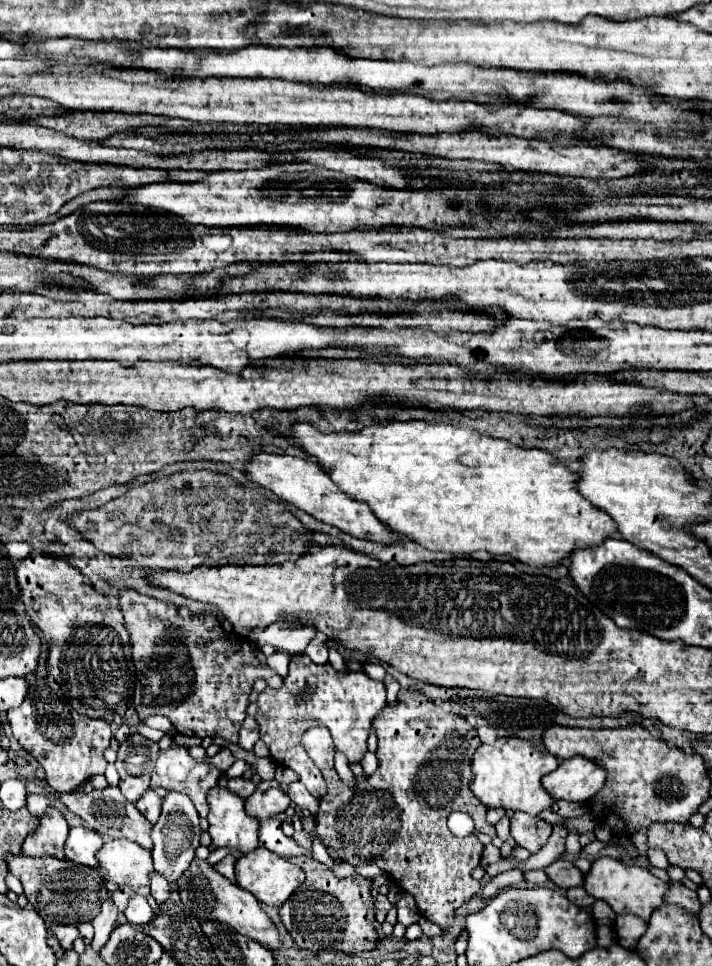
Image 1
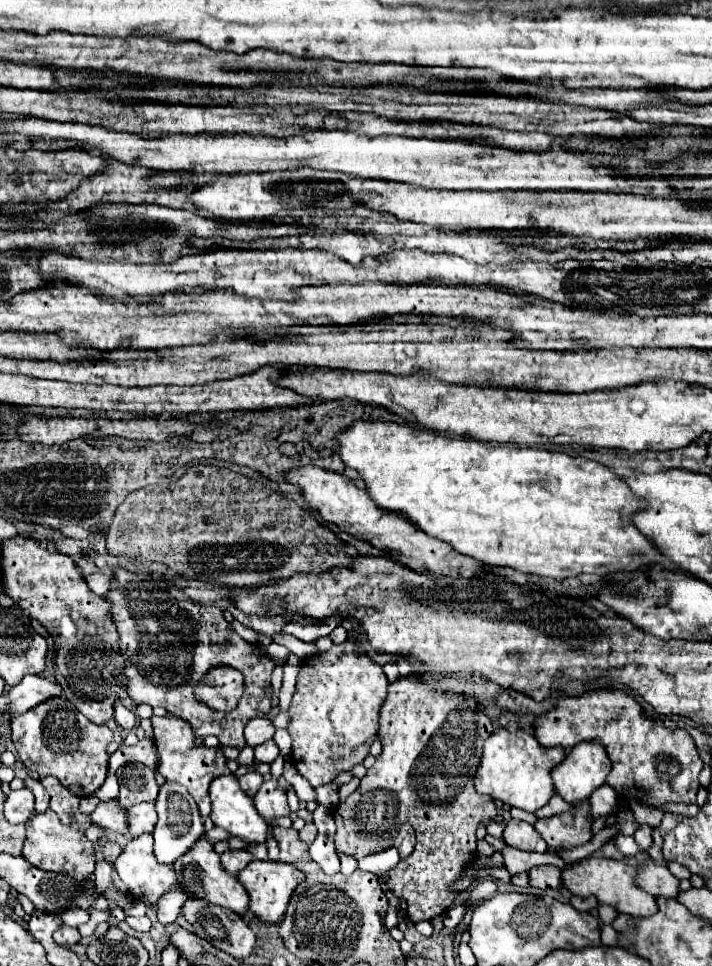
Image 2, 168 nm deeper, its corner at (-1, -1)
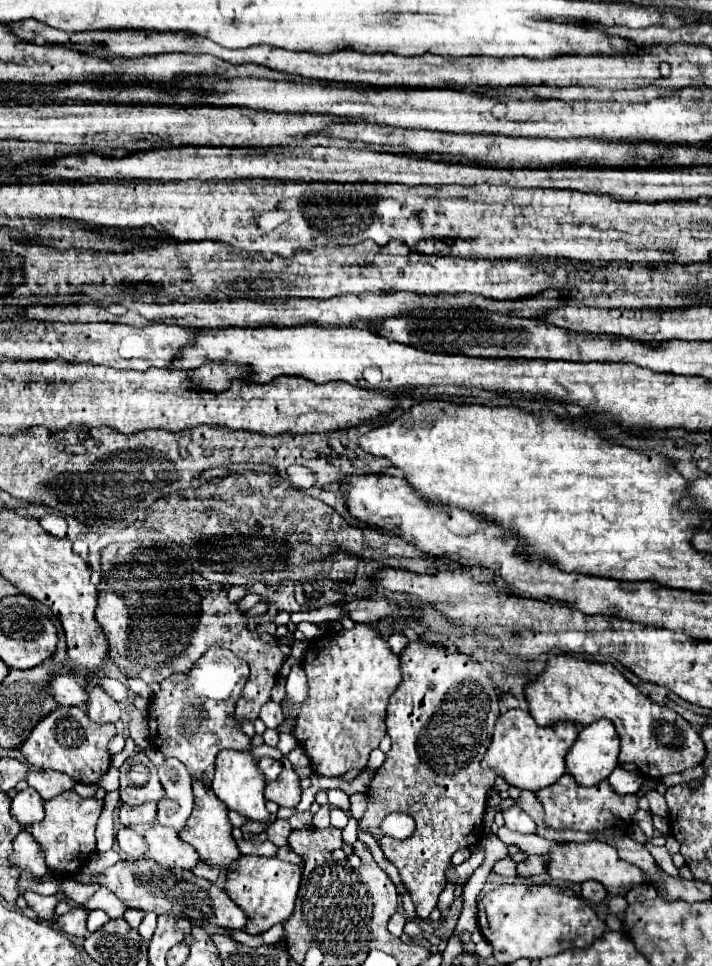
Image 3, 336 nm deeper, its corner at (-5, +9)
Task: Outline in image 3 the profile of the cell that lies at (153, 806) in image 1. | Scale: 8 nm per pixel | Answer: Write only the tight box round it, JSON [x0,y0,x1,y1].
[118,802,156,826]

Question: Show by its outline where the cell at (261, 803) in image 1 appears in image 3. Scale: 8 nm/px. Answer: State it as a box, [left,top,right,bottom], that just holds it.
[266,770,300,808]

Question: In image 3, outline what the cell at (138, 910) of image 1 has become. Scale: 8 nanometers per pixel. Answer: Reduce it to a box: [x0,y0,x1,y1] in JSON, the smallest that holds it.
[138,912,156,944]

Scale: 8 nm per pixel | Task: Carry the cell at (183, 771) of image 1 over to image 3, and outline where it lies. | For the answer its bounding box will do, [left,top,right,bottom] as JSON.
[148,648,250,784]

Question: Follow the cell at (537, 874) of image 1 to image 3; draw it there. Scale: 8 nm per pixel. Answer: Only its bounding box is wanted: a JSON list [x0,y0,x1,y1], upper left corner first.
[492,858,516,876]

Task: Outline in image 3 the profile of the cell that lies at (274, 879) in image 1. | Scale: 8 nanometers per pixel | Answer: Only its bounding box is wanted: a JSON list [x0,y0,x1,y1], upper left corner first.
[226,856,302,934]

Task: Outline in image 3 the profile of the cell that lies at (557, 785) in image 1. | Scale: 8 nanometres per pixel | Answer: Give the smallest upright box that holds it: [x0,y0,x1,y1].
[566,720,620,786]

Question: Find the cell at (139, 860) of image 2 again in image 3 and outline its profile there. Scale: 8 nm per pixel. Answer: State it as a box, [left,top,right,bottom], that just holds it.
[146,824,200,870]

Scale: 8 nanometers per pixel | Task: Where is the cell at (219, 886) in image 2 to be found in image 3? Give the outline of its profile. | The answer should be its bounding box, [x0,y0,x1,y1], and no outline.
[180,778,240,870]

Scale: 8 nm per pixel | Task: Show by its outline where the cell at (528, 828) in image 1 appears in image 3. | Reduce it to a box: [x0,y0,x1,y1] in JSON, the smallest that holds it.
[502,806,536,834]

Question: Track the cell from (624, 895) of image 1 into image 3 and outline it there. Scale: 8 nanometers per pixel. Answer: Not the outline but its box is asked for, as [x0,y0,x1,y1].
[548,840,642,896]

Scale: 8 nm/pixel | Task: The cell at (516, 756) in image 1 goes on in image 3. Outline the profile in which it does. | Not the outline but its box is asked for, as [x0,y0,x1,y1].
[482,708,578,792]

